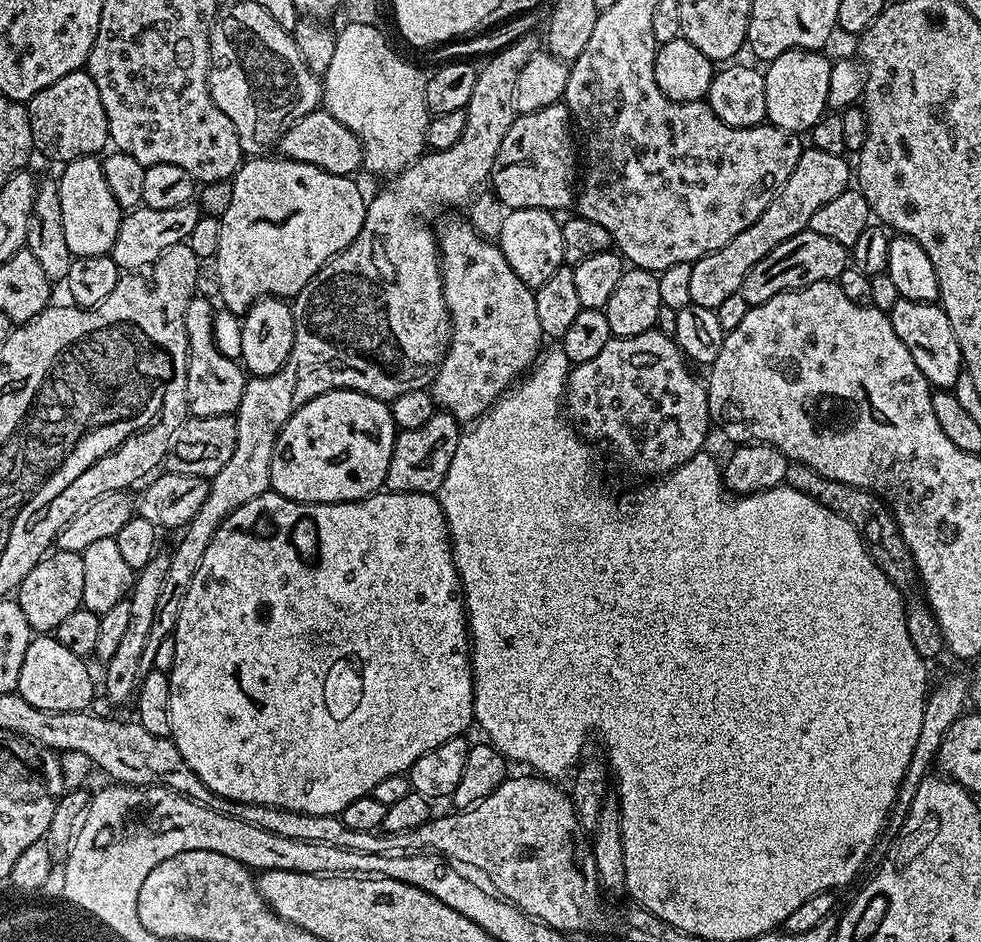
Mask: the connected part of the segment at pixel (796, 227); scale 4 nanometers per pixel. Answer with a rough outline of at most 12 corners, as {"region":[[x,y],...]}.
{"region":[[805,147],[770,206],[692,263],[714,309],[774,246],[849,191],[844,156]]}

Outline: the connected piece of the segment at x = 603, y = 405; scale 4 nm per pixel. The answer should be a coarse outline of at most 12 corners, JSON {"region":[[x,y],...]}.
{"region":[[667,331],[568,374],[566,412],[640,476],[705,447],[707,387]]}

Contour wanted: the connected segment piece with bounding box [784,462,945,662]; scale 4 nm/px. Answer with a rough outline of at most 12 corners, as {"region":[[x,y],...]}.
{"region":[[789,463],[784,484],[860,531],[872,560],[904,597],[914,650],[945,646],[917,591],[912,556],[883,499]]}

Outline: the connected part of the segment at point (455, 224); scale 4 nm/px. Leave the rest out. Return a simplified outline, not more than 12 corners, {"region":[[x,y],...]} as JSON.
{"region":[[471,220],[434,228],[437,405],[475,422],[535,365],[535,291]]}

